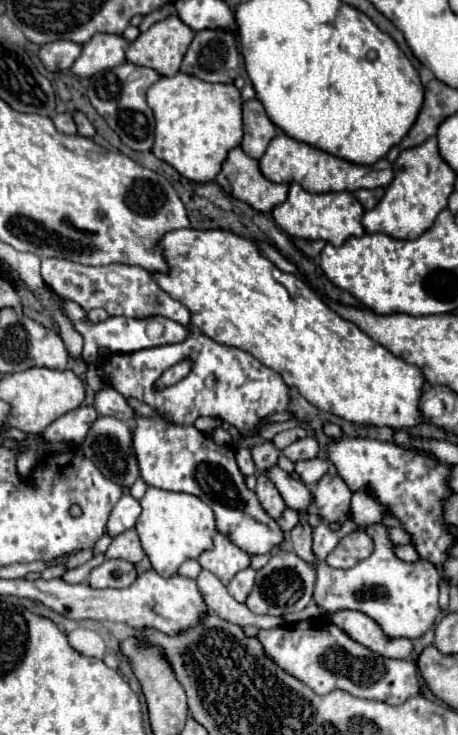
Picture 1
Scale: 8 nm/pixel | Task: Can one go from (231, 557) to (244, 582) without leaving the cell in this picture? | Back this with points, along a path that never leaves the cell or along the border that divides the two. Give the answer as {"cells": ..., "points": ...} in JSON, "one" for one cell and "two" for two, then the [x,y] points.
{"cells":"two","points":[[227,585],[240,570],[250,566]]}

